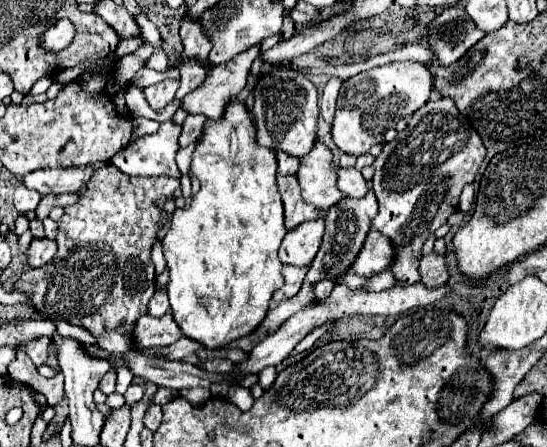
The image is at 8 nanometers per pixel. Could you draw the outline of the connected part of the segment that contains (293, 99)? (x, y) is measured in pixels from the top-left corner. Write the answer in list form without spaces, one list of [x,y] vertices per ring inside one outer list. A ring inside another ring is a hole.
[[[279,67],[275,75],[267,75],[257,81],[253,95],[255,95],[253,113],[257,115],[255,119],[257,145],[275,151],[281,149],[293,157],[305,157],[313,149],[317,137],[319,109],[317,109],[315,85],[303,73]]]

